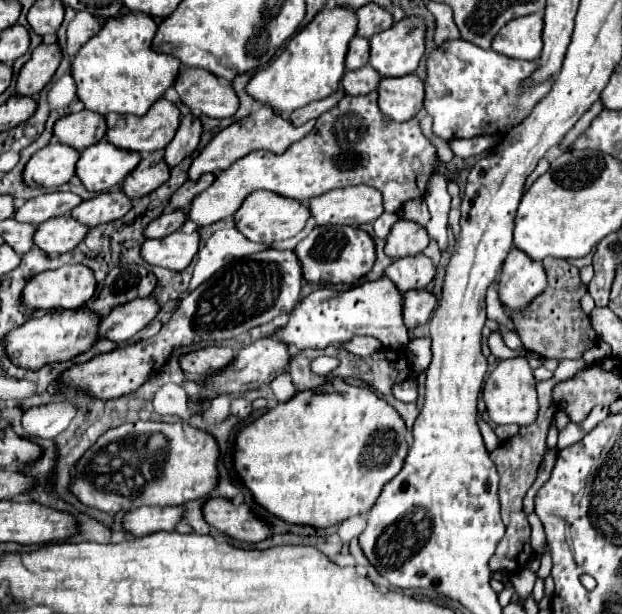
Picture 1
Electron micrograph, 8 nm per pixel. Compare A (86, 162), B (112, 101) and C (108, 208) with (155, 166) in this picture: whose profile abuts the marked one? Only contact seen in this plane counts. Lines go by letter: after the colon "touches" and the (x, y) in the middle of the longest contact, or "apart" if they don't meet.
A: touches (132, 170)
B: apart
C: touches (126, 193)

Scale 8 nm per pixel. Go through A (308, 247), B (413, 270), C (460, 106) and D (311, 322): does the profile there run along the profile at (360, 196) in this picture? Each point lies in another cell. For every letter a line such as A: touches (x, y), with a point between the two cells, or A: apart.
A: touches (340, 224)
B: apart
C: apart
D: apart

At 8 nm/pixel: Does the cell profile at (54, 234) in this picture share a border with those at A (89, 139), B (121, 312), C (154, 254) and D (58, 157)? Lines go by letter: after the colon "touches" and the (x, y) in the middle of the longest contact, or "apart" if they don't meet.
A: apart
B: apart
C: apart
D: apart

